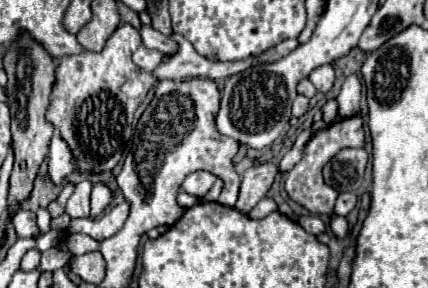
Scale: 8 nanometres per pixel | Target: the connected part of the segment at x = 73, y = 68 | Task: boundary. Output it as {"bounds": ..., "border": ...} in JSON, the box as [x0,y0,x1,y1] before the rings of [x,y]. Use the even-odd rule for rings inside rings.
{"bounds":[46,23,156,173],"border":[[[122,23],[100,53],[82,51],[80,55],[68,55],[62,57],[56,67],[56,81],[46,119],[60,129],[62,139],[72,151],[78,173],[112,171],[132,139],[134,111],[156,85],[152,73],[146,73],[132,63],[132,53],[140,43],[138,29]]]}

